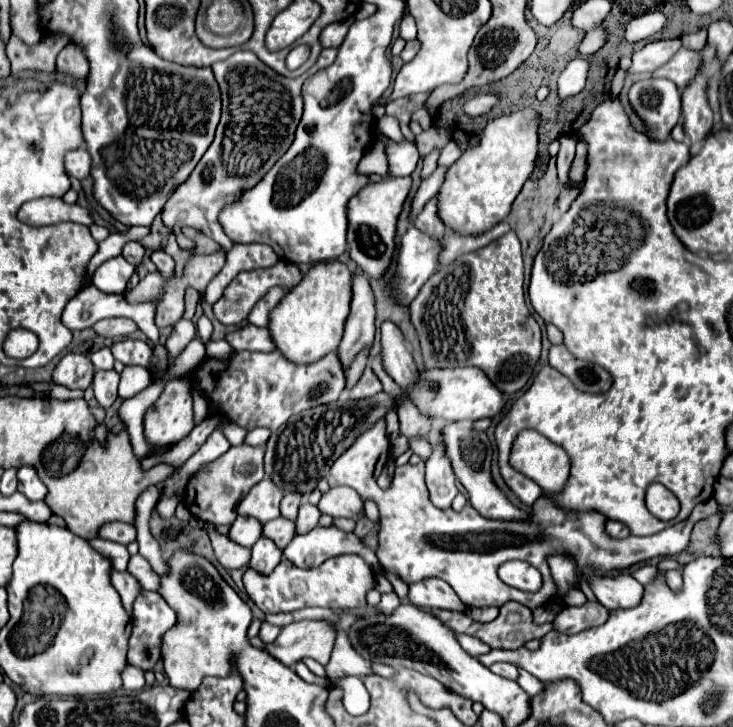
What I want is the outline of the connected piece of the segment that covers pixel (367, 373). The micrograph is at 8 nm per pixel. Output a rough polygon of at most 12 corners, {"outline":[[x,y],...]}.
{"outline":[[366,366],[362,378],[352,388],[352,400],[376,396],[380,380]]}

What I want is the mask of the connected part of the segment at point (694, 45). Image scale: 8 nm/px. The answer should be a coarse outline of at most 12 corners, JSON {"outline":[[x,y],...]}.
{"outline":[[706,30],[682,36],[684,48],[700,52],[706,46]]}

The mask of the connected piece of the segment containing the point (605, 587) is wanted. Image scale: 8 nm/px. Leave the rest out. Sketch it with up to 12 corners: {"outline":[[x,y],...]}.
{"outline":[[630,574],[588,578],[606,608],[634,608],[644,586]]}

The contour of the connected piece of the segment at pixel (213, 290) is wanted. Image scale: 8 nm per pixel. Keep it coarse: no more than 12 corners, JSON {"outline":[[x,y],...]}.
{"outline":[[234,244],[206,288],[208,304],[238,272],[270,268],[278,256],[264,244]]}

